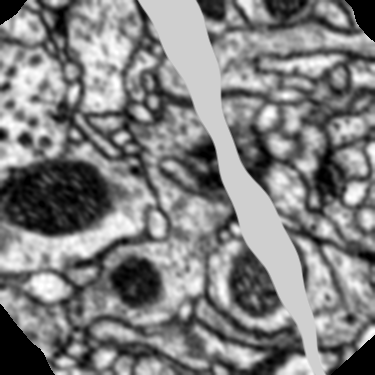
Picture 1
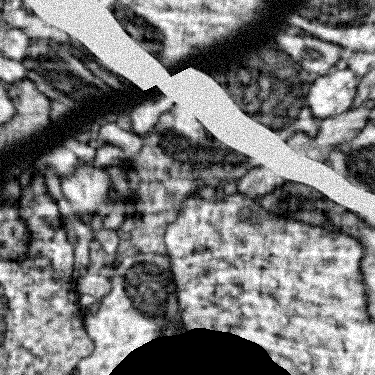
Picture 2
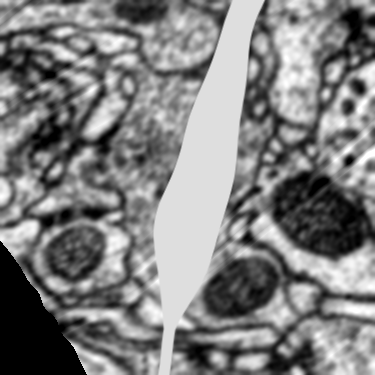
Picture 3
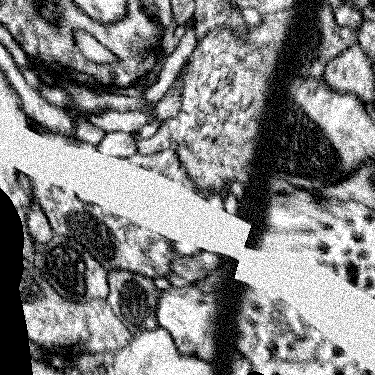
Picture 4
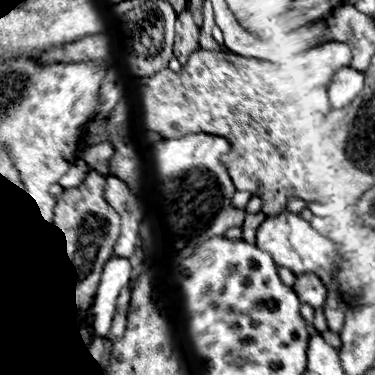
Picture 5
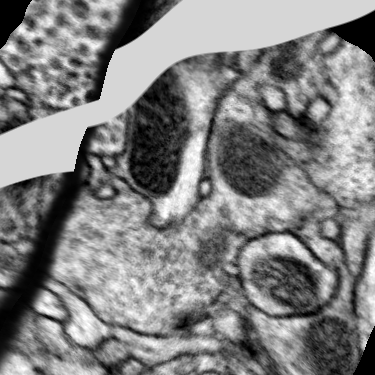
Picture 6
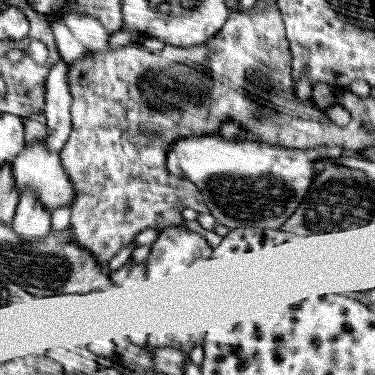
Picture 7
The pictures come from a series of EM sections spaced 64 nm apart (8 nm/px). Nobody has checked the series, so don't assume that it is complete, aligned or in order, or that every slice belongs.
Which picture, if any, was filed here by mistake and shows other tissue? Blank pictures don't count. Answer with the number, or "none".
2

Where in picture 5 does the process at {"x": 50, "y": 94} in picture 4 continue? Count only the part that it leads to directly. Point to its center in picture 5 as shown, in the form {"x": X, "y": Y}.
{"x": 369, "y": 4}

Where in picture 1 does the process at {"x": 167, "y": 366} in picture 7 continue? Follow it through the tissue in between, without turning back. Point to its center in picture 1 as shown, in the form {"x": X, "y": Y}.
{"x": 71, "y": 69}

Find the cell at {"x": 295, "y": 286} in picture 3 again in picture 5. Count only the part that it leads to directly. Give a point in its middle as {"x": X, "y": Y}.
{"x": 119, "y": 196}

